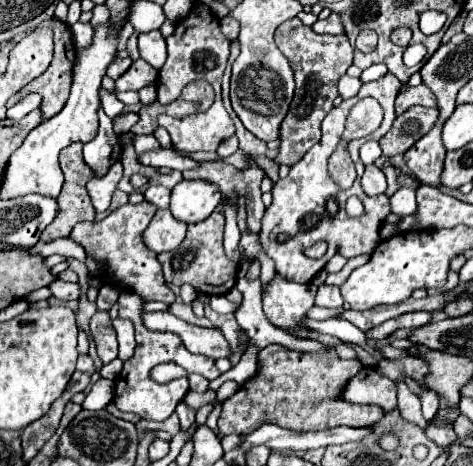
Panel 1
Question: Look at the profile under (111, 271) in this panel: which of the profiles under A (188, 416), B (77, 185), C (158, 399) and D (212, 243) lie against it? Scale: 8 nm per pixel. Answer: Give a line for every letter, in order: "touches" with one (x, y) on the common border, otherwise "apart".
A: apart
B: touches (78, 222)
C: touches (135, 292)
D: touches (162, 271)

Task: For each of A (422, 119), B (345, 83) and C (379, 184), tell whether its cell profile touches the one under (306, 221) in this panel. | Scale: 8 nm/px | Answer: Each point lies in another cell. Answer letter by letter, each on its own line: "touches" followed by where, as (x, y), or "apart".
A: touches (389, 127)
B: touches (354, 94)
C: touches (362, 186)

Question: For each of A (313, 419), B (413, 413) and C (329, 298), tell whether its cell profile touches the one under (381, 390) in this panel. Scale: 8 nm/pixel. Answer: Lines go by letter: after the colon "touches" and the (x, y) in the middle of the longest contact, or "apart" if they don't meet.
A: touches (356, 403)
B: touches (397, 394)
C: apart

